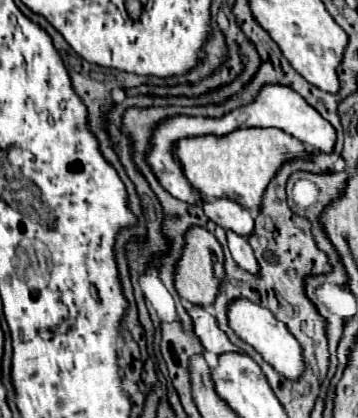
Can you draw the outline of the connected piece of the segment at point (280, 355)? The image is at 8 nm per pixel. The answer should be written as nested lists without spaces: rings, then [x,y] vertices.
[[[237,299],[229,305],[229,327],[251,347],[257,349],[257,353],[285,379],[299,381],[305,373],[305,361],[303,361],[303,349],[299,341],[291,335],[287,325],[273,317],[273,313],[261,305],[255,305],[247,299]]]

